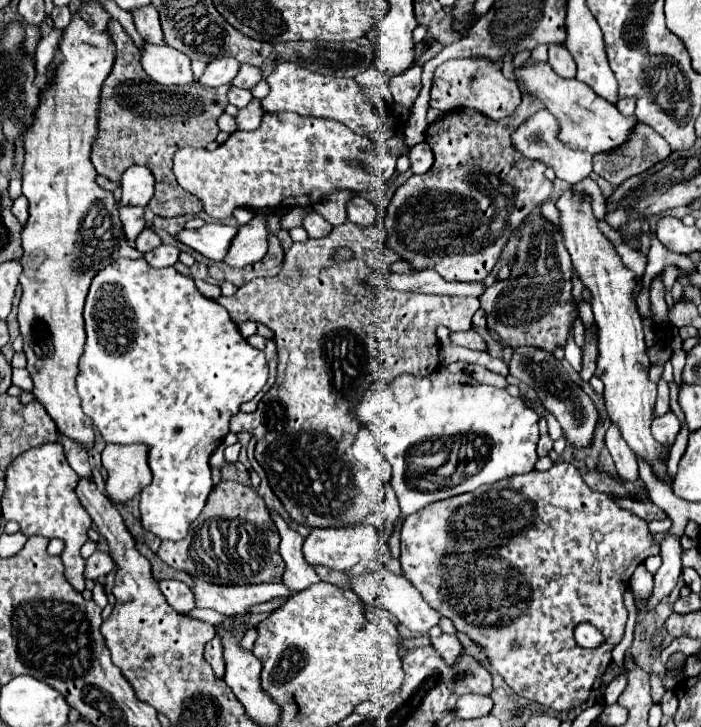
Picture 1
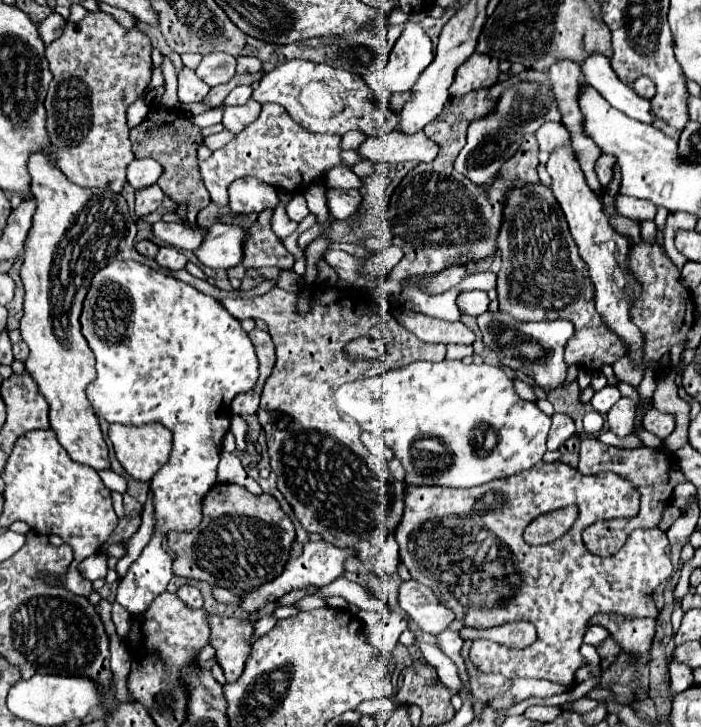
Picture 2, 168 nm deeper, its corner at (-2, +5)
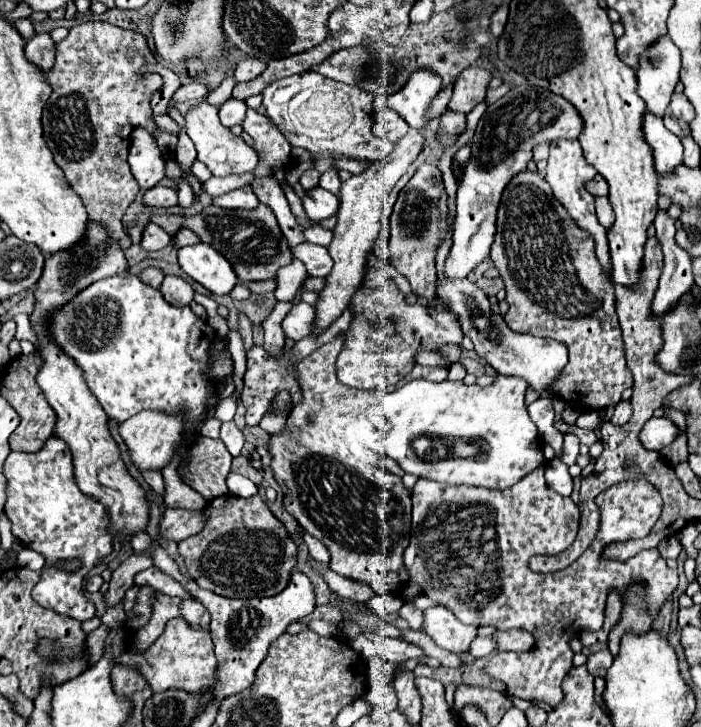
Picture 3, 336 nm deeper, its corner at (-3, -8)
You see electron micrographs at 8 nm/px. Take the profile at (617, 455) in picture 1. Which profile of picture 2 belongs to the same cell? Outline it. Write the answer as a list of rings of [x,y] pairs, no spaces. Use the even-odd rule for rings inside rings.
[[[620,398],[606,414],[610,430],[614,434],[618,434],[620,438],[632,434],[632,430],[634,430],[634,414],[636,414],[636,402],[630,400],[630,398]]]

